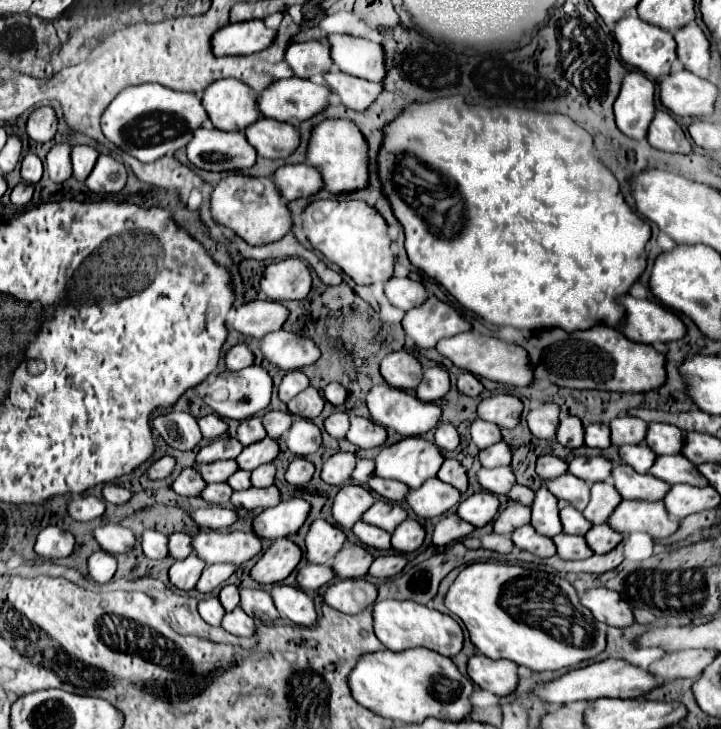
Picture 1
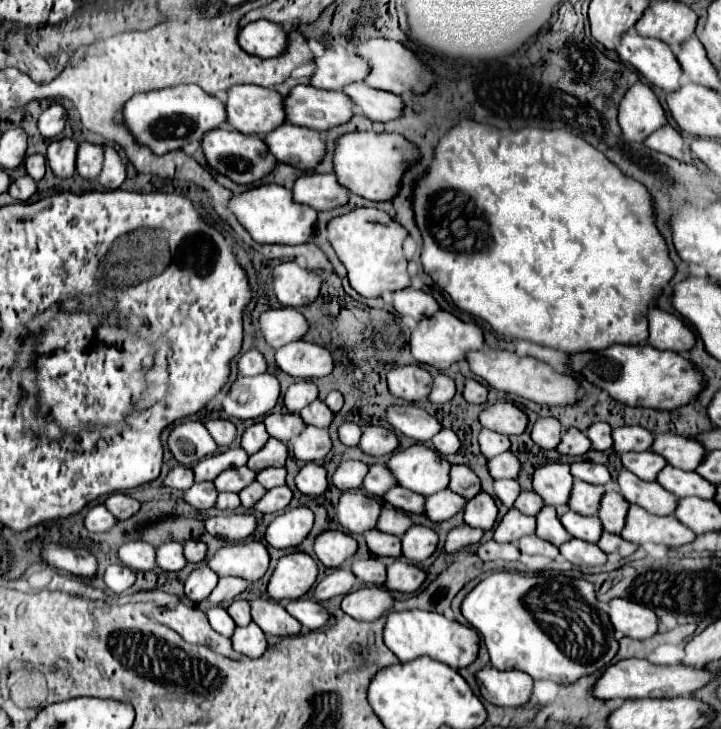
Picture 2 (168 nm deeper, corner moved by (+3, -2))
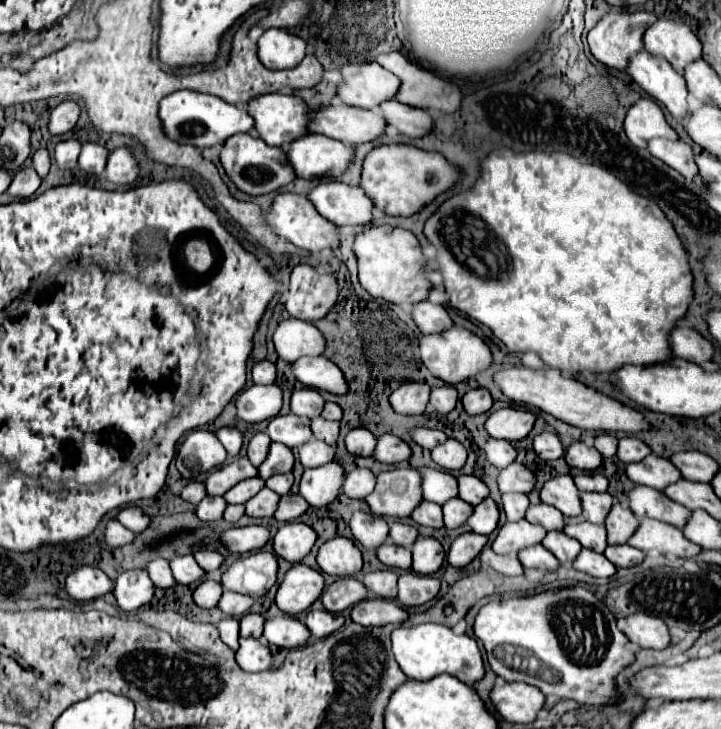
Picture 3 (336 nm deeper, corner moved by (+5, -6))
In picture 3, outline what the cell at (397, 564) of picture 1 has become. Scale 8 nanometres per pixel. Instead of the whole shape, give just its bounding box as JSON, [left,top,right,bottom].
[397,571,441,607]

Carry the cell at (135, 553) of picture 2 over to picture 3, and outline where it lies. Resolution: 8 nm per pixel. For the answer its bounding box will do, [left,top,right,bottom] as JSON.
[145,559,175,587]

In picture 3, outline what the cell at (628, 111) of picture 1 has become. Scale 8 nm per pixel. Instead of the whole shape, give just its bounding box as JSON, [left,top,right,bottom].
[623,97,677,149]

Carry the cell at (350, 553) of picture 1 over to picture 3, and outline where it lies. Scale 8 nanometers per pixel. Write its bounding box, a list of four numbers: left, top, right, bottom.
[363,569,397,599]

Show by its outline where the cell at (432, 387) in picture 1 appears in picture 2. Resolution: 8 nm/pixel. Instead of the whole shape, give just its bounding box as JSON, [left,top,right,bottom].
[429,373,455,403]

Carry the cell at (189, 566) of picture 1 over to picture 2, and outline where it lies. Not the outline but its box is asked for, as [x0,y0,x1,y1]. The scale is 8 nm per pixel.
[185,565,219,603]

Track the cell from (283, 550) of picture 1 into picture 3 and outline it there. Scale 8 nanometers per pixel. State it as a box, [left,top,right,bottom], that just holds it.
[275,563,323,615]

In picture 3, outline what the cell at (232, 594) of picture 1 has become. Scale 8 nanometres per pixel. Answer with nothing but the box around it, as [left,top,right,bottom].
[241,613,263,637]

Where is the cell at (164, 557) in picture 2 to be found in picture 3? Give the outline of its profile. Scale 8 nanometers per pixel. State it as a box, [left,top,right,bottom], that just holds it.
[169,555,203,583]

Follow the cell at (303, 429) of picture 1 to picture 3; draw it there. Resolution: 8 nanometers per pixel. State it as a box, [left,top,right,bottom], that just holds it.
[299,439,335,467]

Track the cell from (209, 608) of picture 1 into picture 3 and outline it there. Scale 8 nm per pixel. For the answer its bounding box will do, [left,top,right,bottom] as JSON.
[217,617,239,651]

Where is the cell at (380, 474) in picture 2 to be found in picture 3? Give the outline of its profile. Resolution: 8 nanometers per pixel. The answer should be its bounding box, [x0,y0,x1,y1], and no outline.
[365,467,421,517]

